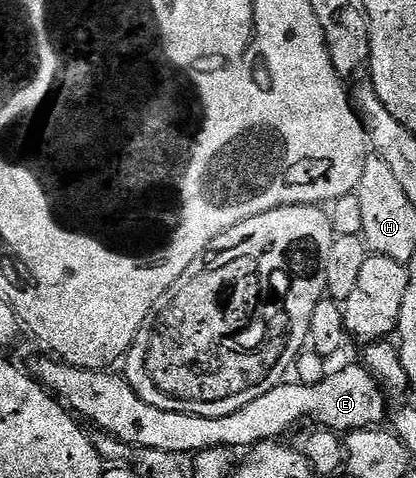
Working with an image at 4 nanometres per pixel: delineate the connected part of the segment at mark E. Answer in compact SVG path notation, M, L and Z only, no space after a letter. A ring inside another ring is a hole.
M51 356L44 357L32 364L32 375L76 415L87 418L95 424L93 426L96 429L117 437L122 444L128 444L132 449L167 451L178 458L184 455L183 452L198 454L210 448L250 450L261 444L278 441L286 434L287 428L302 420L312 420L319 428L330 428L332 432L346 434L380 427L389 416L389 407L383 401L384 389L358 363L339 368L332 376L316 384L278 384L273 390L261 394L261 398L253 398L249 406L233 410L233 414L205 418L149 406L149 402L138 396L122 375L115 376L113 372L105 370L89 371Z

